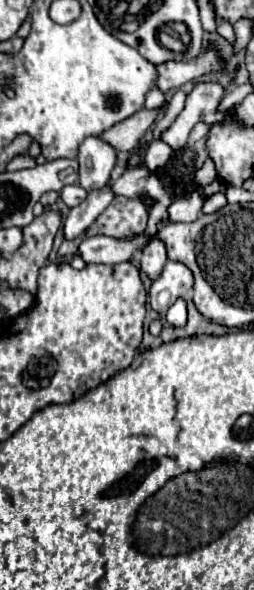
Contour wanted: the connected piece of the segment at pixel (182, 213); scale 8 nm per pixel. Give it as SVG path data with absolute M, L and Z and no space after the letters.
M214 180L210 186L196 186L196 190L192 190L192 194L188 194L188 198L176 198L176 190L174 190L174 202L168 208L170 212L170 222L192 222L200 216L200 208L206 196L214 194L214 192L226 192L226 184L222 184L220 180Z

